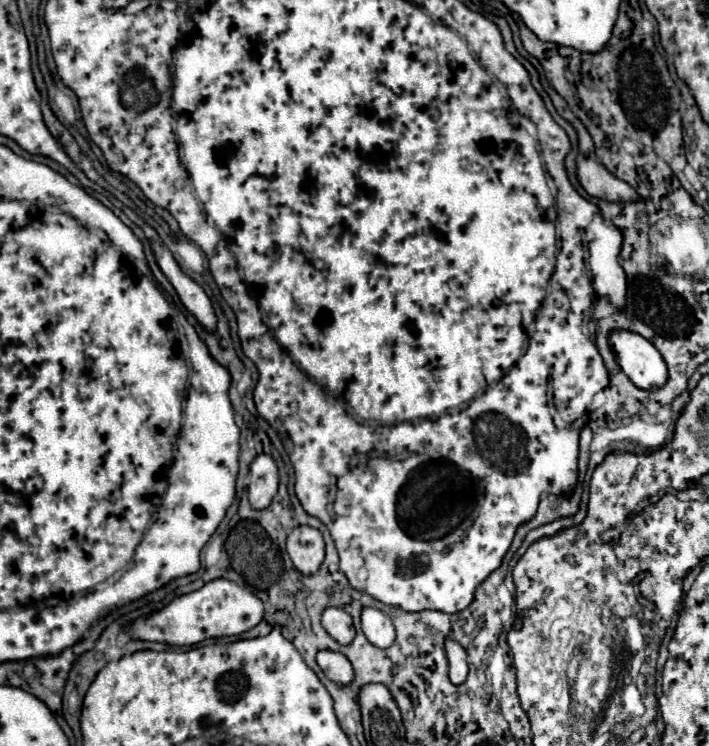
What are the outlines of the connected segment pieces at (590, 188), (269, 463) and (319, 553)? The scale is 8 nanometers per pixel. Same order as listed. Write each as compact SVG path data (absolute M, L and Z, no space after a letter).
M544 83L544 89L550 95L556 111L562 117L574 121L574 125L576 125L576 131L578 131L576 175L578 175L580 185L586 189L586 193L592 195L592 197L604 199L604 201L634 201L636 191L628 183L624 183L624 181L616 179L612 173L608 173L608 169L596 159L594 143L592 143L588 131L580 125L578 117L568 109L566 101L548 83Z
M258 455L250 465L250 485L248 499L254 509L264 509L270 505L278 491L278 469L270 455Z
M294 527L288 533L286 549L294 567L304 575L316 573L320 563L324 561L324 539L322 533L314 527Z

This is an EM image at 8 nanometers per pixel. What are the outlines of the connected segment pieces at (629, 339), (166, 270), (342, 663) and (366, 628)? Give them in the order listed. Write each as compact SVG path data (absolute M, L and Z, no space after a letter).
M612 331L610 345L618 365L636 387L650 389L652 385L666 383L666 363L648 339L634 331Z
M164 247L161 256L157 259L157 263L162 273L168 277L168 281L174 285L174 289L176 289L180 301L184 303L184 307L198 319L200 325L204 325L206 329L212 331L216 327L216 317L214 317L212 303L210 303L208 295L204 293L204 289L198 283L194 283L182 271L167 247Z
M320 649L316 655L318 665L322 667L322 671L326 673L328 679L338 681L338 683L350 683L354 677L352 665L348 663L348 659L344 659L344 655L340 655L338 651L328 651L328 649Z
M364 607L360 621L362 621L362 631L372 645L386 649L394 641L396 633L394 633L392 619L384 611L374 607Z

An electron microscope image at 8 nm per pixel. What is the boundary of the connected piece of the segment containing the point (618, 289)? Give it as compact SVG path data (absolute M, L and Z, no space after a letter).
M604 219L588 221L588 247L592 285L598 297L608 297L614 307L626 303L626 275L618 263L622 247L622 233Z

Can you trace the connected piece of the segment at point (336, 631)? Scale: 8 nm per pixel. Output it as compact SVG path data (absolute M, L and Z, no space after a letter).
M326 607L322 611L322 627L342 645L348 645L356 635L352 617L346 611L340 611L338 607Z

